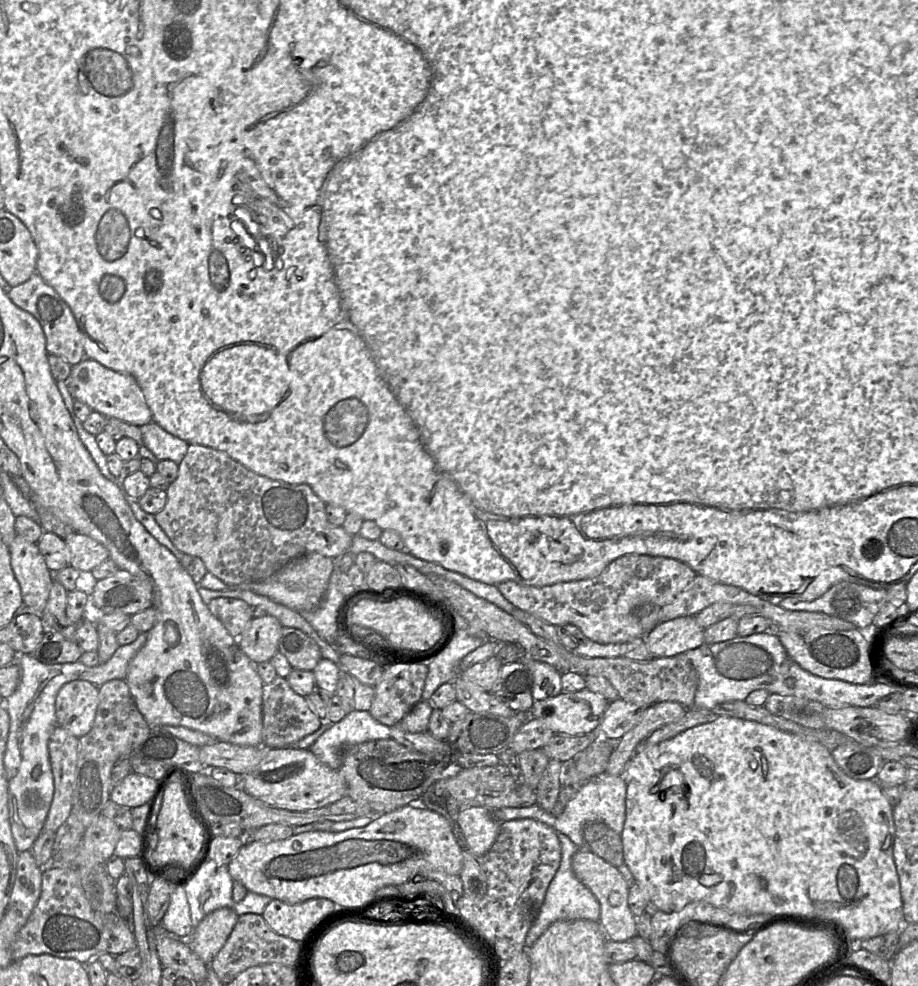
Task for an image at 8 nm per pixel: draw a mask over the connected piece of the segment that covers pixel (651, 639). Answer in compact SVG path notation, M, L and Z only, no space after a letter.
M682 616L658 624L645 640L652 658L673 657L704 644L704 632L694 616Z

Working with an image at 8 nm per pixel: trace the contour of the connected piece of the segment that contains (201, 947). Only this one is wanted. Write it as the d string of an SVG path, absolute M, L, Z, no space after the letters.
M232 908L208 914L188 937L188 945L206 964L211 964L234 929L239 915Z

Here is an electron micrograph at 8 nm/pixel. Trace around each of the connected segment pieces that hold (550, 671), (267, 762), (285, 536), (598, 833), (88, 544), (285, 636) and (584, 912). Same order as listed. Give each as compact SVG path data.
M525 655L521 662L530 669L533 675L532 694L534 700L537 701L554 697L562 692L562 673L556 670L553 666L536 661Z
M271 748L263 760L245 775L240 775L240 786L265 804L293 812L303 812L330 805L347 796L347 784L339 769L322 763L310 749Z
M189 445L179 463L177 478L166 490L167 502L154 517L173 544L183 553L199 557L208 572L227 584L265 580L288 562L309 553L335 559L349 551L353 536L342 526L333 526L326 516L326 504L307 484L289 484L259 475L223 451L203 445Z
M590 821L583 827L585 846L610 864L620 867L625 863L621 834L602 821Z
M74 532L64 538L69 565L76 568L85 577L95 567L109 559L108 550L93 538Z
M283 627L279 640L281 652L293 669L313 671L323 658L313 639L296 628Z
M557 831L557 835L562 849L560 866L549 884L539 914L527 933L525 938L525 945L527 947L531 947L556 921L577 919L600 920L601 908L598 899L592 891L576 877L572 869L572 858L579 847L567 835L559 831Z

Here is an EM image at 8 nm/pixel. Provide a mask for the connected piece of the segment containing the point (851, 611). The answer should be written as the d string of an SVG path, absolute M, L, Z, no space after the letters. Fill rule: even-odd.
M842 581L833 585L822 596L814 600L800 600L795 597L786 597L779 600L778 605L786 610L821 612L853 623L857 629L867 631L873 625L873 618L887 601L885 589L874 589L862 584Z

